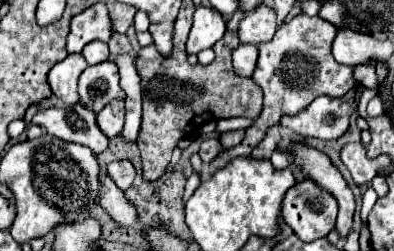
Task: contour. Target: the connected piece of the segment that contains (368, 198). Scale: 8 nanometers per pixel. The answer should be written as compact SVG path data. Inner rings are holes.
M369 187L362 196L361 219L367 222L367 217L376 203L378 196L372 187Z

